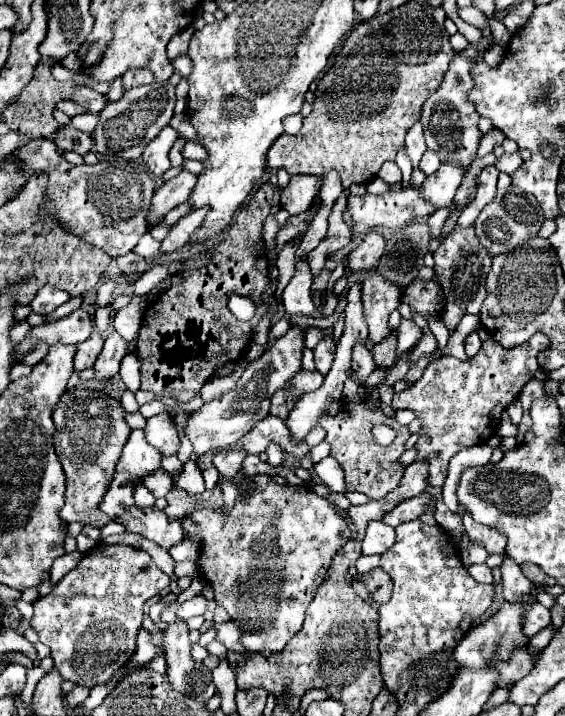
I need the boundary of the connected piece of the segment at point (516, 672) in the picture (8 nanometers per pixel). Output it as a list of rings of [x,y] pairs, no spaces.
[[[525,642],[525,644],[523,644],[523,646],[521,646],[513,656],[511,656],[507,664],[505,664],[505,662],[501,662],[501,660],[497,660],[497,662],[495,662],[497,670],[501,672],[497,686],[515,684],[517,680],[521,680],[523,676],[527,676],[527,674],[531,672],[531,668],[533,668],[533,660],[531,660],[531,658],[529,658],[529,654],[527,654],[529,645],[530,642]]]

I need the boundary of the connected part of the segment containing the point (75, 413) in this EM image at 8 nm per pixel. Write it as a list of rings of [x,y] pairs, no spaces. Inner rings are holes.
[[[75,388],[73,392],[65,392],[55,406],[55,452],[67,476],[65,490],[65,506],[59,510],[63,522],[81,522],[103,528],[111,522],[109,516],[99,512],[99,500],[103,500],[103,492],[107,492],[111,484],[111,476],[115,474],[115,464],[121,456],[123,444],[131,434],[129,424],[125,422],[125,410],[119,400],[87,388]]]

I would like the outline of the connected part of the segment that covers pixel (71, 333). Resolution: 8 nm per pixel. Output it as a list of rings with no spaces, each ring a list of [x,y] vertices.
[[[83,308],[63,316],[61,320],[57,320],[53,324],[37,326],[21,344],[15,346],[15,362],[19,362],[19,358],[23,354],[27,354],[35,346],[37,340],[47,342],[49,346],[55,344],[57,340],[63,344],[79,344],[93,334],[93,328],[95,328],[93,316],[89,312],[85,312]]]

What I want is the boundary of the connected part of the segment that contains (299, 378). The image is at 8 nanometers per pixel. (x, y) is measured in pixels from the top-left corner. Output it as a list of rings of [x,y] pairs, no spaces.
[[[301,370],[301,372],[297,372],[297,374],[289,380],[291,393],[296,398],[305,392],[311,392],[311,390],[319,388],[321,384],[323,384],[323,376],[321,376],[317,370]]]

